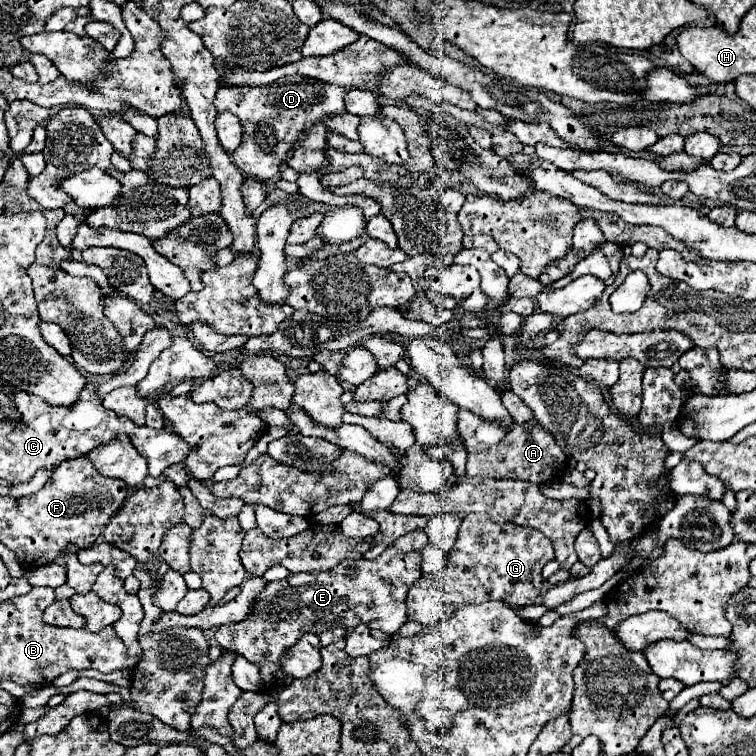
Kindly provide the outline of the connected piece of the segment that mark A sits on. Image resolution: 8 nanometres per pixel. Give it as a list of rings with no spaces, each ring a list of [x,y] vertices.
[[[459,409],[457,431],[469,453],[469,459],[467,459],[469,477],[521,479],[521,481],[541,485],[551,479],[563,477],[563,473],[569,467],[569,459],[563,453],[563,449],[557,445],[553,435],[547,433],[537,421],[535,425],[511,423],[511,431],[509,431],[509,429],[503,429],[499,423],[481,421],[481,417],[467,413],[467,409]]]

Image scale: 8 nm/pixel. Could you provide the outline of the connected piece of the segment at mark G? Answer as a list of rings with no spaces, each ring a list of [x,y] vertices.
[[[471,513],[461,521],[457,541],[441,573],[423,575],[407,595],[407,617],[421,625],[447,621],[459,607],[503,601],[511,609],[533,605],[543,589],[541,569],[553,559],[551,541],[531,527],[497,525],[487,513]]]

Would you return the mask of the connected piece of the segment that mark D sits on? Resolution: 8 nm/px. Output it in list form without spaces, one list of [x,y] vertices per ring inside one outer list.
[[[287,75],[271,85],[247,87],[247,85],[221,85],[215,97],[217,111],[231,111],[239,117],[243,127],[243,141],[233,153],[235,165],[251,177],[261,181],[279,175],[283,161],[289,157],[293,147],[303,137],[303,131],[321,123],[329,115],[345,113],[343,97],[349,89],[329,85],[323,81],[313,81],[303,75]]]

